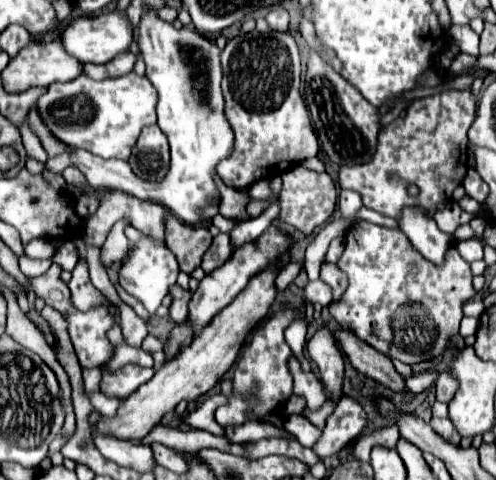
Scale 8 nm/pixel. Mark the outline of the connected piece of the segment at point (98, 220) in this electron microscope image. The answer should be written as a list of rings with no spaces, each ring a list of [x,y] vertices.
[[[106,189],[106,195],[104,199],[100,201],[100,207],[94,215],[90,215],[86,221],[84,221],[84,229],[82,229],[82,239],[88,243],[88,245],[94,245],[94,247],[102,247],[112,225],[116,221],[122,221],[126,219],[132,227],[136,227],[138,231],[142,231],[144,235],[150,235],[150,237],[158,237],[160,241],[164,239],[164,225],[162,225],[162,217],[164,217],[164,207],[154,203],[154,201],[142,201],[134,195],[128,195],[124,191],[118,191],[118,189]]]

